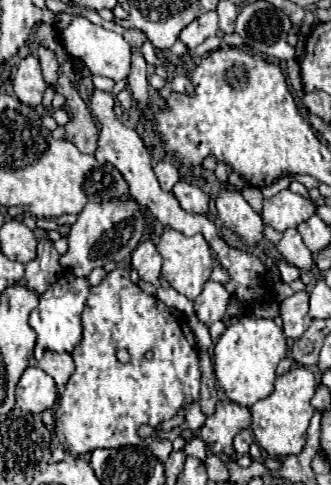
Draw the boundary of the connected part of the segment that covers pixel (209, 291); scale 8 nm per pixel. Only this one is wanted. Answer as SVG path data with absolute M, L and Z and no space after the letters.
M208 281L208 283L204 285L202 295L198 295L196 301L194 301L196 317L198 317L206 327L210 327L214 321L220 321L220 319L224 317L226 307L228 307L228 299L230 299L230 293L224 289L222 283Z

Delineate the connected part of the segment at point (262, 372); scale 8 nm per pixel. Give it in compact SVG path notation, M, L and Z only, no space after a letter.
M240 317L232 323L214 347L214 373L228 401L240 407L252 407L256 401L268 397L274 391L276 367L286 351L286 337L272 319Z

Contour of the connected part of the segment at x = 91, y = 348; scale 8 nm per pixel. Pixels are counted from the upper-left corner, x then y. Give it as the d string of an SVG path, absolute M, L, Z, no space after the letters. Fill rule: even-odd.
M116 267L98 287L90 289L82 327L84 337L72 353L76 371L54 411L56 437L66 451L82 455L98 447L146 445L146 439L138 437L138 427L158 427L182 407L186 411L182 427L168 433L154 431L152 439L168 437L174 441L184 429L198 431L204 425L206 415L198 403L200 369L196 339L178 311L146 295L130 281L130 271ZM118 349L130 353L130 363L124 365L116 359ZM148 351L154 353L152 359L144 357Z

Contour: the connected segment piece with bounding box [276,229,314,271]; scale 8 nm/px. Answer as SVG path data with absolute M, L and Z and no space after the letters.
M296 229L284 231L284 239L280 239L276 249L282 253L282 257L290 265L300 267L302 271L312 271L312 267L314 267L312 251L308 251L308 247L304 245L304 241L300 239L300 233Z

